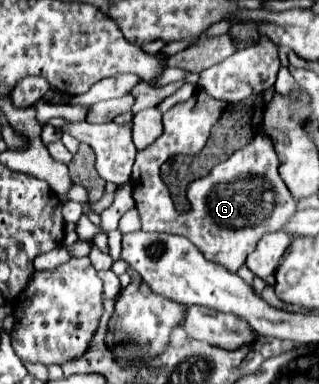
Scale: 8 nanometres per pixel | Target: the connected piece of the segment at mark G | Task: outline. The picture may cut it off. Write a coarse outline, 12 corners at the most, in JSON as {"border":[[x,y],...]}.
{"border":[[196,91],[136,155],[142,231],[182,235],[236,273],[296,201],[272,141],[188,185],[188,213],[160,179],[196,155],[226,103]]}

